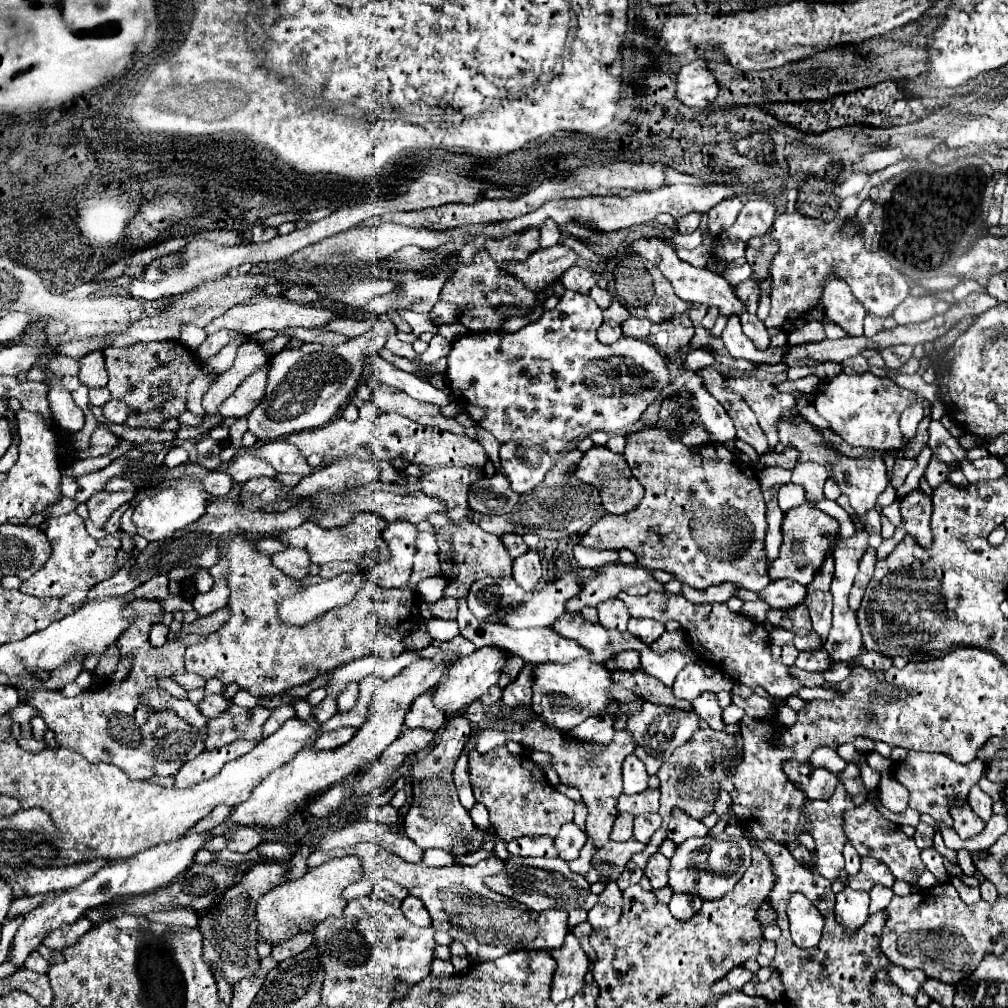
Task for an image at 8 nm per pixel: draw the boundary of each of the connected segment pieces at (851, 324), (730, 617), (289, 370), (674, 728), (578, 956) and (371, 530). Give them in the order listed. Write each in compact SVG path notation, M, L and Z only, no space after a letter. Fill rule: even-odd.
M830 280L822 290L822 306L826 316L842 326L850 336L862 334L862 322L866 316L866 308L852 296L850 286L844 280Z
M648 592L644 596L630 596L620 594L624 600L630 616L634 618L652 618L658 622L676 620L690 636L694 652L706 660L708 664L716 666L716 670L728 674L740 684L746 684L750 688L762 686L768 690L770 696L788 698L790 694L798 694L802 684L790 676L788 666L784 666L780 660L770 658L770 644L768 644L768 632L764 624L754 622L746 618L744 614L732 612L726 604L692 604L682 594L668 594L668 592Z
M380 314L370 332L348 340L340 346L322 346L322 344L304 344L298 350L282 350L270 360L268 384L264 402L260 402L248 414L248 430L260 442L272 442L278 438L286 438L294 432L314 430L330 420L334 420L336 412L350 400L350 396L358 388L358 380L364 366L364 356L368 352L376 352L384 348L386 340L396 334L394 322ZM300 350L324 350L324 352L300 352Z
M644 702L642 712L628 720L628 728L636 734L638 746L642 746L650 756L654 756L662 762L678 746L688 742L688 738L698 730L698 724L700 724L700 716L694 710L686 712L686 710L678 710L678 708L672 708L672 706L660 706L660 704L652 704L652 702Z
M568 932L562 948L552 950L550 954L558 964L552 978L552 1002L560 1004L562 1000L572 998L584 986L584 976L590 962L572 932Z
M360 512L360 516L356 516L356 520L352 520L352 524L348 524L348 528L332 528L332 530L324 530L320 526L316 526L316 532L300 532L300 534L272 534L274 538L282 540L288 546L296 546L296 548L304 548L310 554L310 560L318 566L334 562L334 560L350 560L360 564L360 568L368 568L368 564L380 564L380 560L388 558L388 550L384 548L384 540L380 540L380 532L384 530L384 520L378 514L372 512Z

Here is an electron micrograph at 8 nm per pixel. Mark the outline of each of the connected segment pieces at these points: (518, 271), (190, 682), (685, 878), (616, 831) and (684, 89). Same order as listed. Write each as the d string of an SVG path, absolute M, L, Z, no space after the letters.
M556 244L552 248L540 248L532 252L526 262L522 260L510 264L510 272L520 276L520 280L524 280L524 284L528 284L528 288L534 292L542 292L554 284L568 268L572 268L576 260L578 254L572 248Z
M174 672L174 674L172 674L172 678L174 678L174 680L176 680L184 690L200 688L200 686L204 686L204 684L206 684L200 676L196 676L196 674L192 674L192 672Z
M726 832L684 840L676 846L674 856L670 858L670 890L682 894L694 894L702 900L720 900L726 896L736 882L742 878L750 864L750 844L744 836L728 836Z
M618 814L614 828L612 828L612 840L614 842L626 842L632 838L632 826L634 826L634 816L632 814Z
M702 54L692 64L682 66L682 70L678 74L676 92L684 106L706 108L718 96L720 90L722 88L716 80L714 72L710 70L710 60L706 58L706 54Z

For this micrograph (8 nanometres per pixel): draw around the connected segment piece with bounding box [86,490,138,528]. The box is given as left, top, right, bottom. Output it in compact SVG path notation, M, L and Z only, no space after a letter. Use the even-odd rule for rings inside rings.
M138 490L134 492L96 492L92 494L92 498L86 502L88 512L90 512L90 520L94 522L94 526L102 528L106 518L110 518L110 514L124 502L132 502L134 496L138 494Z

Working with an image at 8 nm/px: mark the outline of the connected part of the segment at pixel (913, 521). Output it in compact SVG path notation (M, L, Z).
M914 490L902 498L900 514L902 514L902 526L906 528L906 534L914 536L914 540L920 546L930 546L934 540L932 526L930 526L932 498L922 494L920 490Z

